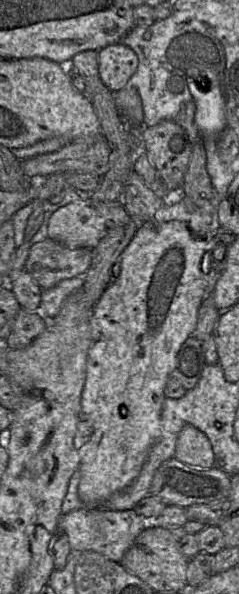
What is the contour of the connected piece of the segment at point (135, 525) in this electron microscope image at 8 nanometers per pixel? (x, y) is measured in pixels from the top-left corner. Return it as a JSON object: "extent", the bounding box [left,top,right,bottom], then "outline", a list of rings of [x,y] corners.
{"extent":[58,507,156,563],"outline":[[[83,507],[63,515],[58,530],[66,534],[71,550],[95,551],[109,560],[120,563],[125,552],[133,545],[139,534],[156,525],[156,518],[147,518],[135,513],[134,509],[118,511],[109,508]]]}

